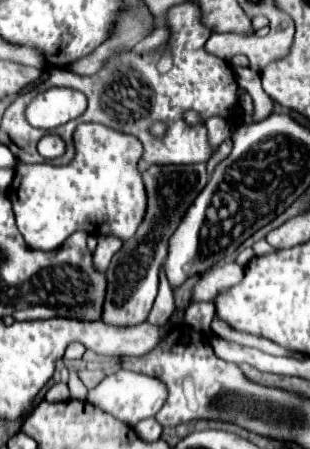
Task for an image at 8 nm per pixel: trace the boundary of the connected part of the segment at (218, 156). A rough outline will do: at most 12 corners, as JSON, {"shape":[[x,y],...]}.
{"shape":[[231,138],[225,140],[207,162],[211,176],[215,167],[232,151]]}

